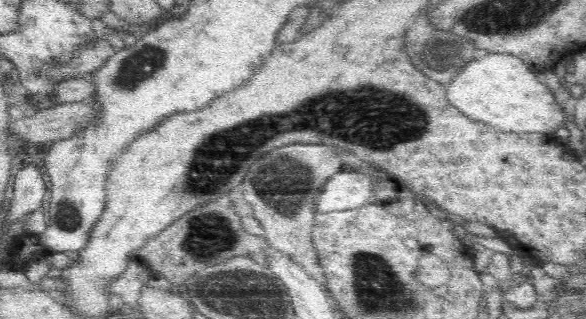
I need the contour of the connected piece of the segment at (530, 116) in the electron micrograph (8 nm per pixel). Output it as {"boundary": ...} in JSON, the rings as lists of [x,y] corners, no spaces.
{"boundary":[[[482,53],[449,82],[447,101],[464,116],[501,128],[503,132],[541,132],[551,134],[565,127],[568,116],[556,101],[555,94],[537,80],[533,71],[520,58],[511,54]]]}

